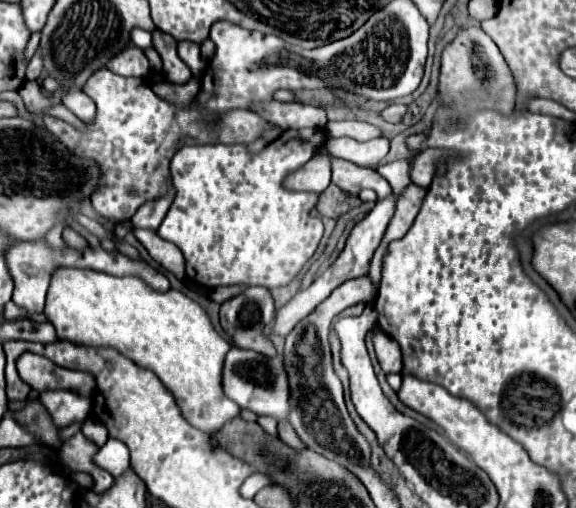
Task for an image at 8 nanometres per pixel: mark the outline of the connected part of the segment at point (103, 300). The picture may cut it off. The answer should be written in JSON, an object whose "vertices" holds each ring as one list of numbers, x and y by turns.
{"vertices":[[57,269,49,285,45,315,55,325,59,339,89,347,113,347,139,367,153,371,173,393,183,417,193,427,213,435,241,415,241,407,223,393,223,363,231,343,213,329,205,309,191,297,175,289,165,293,153,291,139,277,113,277,87,269]]}

